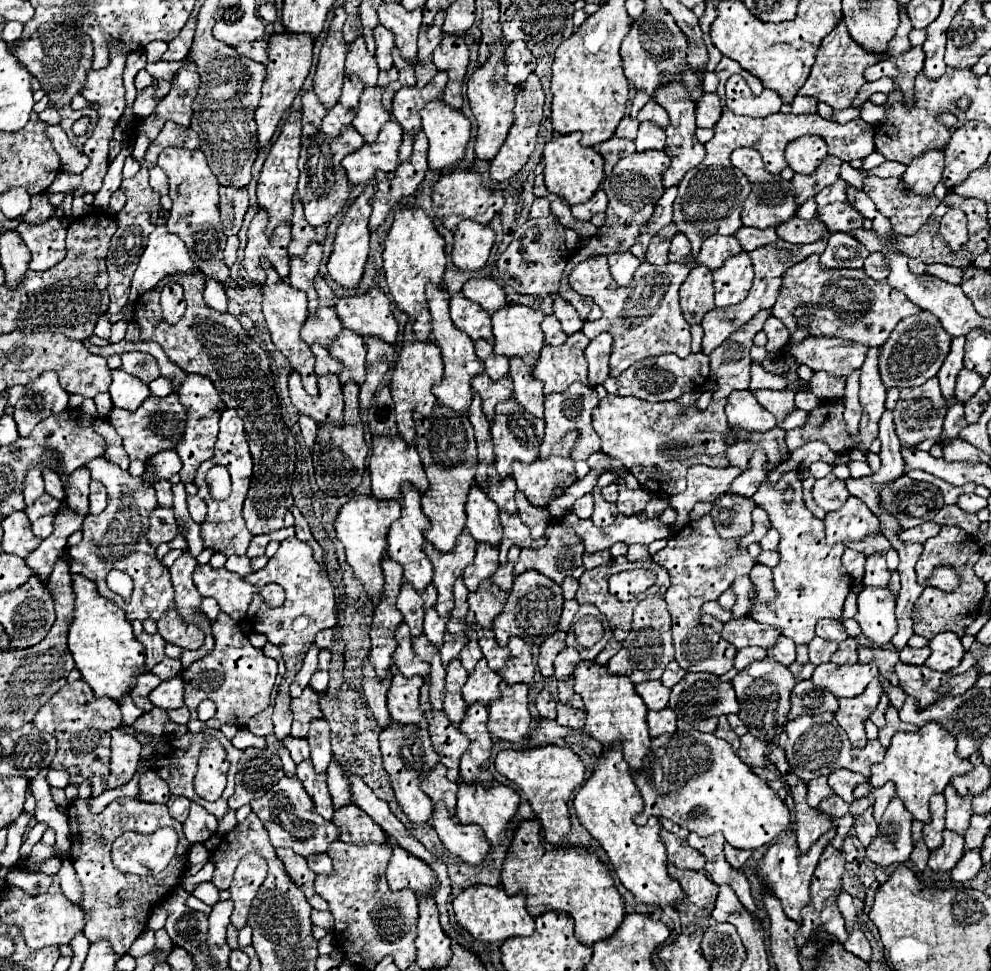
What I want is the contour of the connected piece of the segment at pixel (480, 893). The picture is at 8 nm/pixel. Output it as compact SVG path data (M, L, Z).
M476 884L466 890L462 890L454 902L454 912L458 924L468 930L476 940L502 944L504 940L512 936L528 936L534 930L534 918L526 910L524 892L518 892L516 896L508 896L500 886L484 886Z

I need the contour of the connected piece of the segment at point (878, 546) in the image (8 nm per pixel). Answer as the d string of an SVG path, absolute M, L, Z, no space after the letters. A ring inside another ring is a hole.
M866 536L864 540L860 542L850 542L850 544L844 544L856 552L862 552L864 556L872 556L874 552L888 552L890 550L890 542L884 538L884 536Z

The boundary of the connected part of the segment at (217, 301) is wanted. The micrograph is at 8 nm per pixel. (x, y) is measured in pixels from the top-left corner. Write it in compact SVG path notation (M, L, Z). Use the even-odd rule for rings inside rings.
M204 278L204 302L206 306L218 310L218 312L226 312L226 294L224 294L224 286L222 282L214 280L214 278Z

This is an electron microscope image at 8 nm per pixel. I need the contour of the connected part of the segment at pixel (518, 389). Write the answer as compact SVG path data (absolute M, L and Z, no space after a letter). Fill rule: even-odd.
M510 358L510 378L514 382L514 398L536 418L544 418L542 382L536 380L520 358Z

